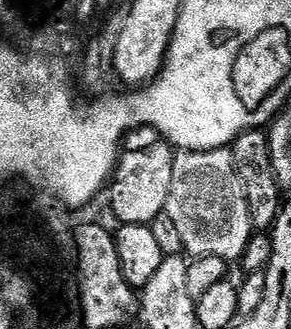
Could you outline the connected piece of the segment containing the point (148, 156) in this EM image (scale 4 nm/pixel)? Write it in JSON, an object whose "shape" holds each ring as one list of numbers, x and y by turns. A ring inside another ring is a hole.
{"shape":[[138,127,135,131,129,132,127,134,121,148,120,154,118,156,118,166,114,169,114,174,112,176,112,182,108,187,108,195,110,191,110,207,114,210,114,215,118,218,117,222,119,224,123,223,145,223,150,224,152,220,154,220,157,215,163,214,166,209,166,202,168,201,168,189,172,189,172,165,174,164,174,156,176,154,175,148,171,147,169,143,163,139,162,134,158,132,155,127]]}

